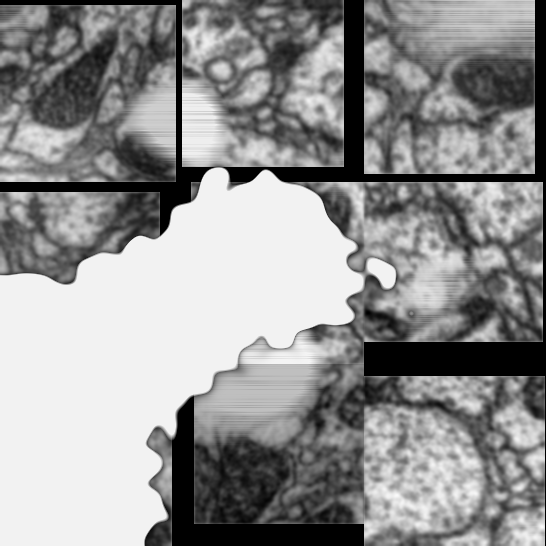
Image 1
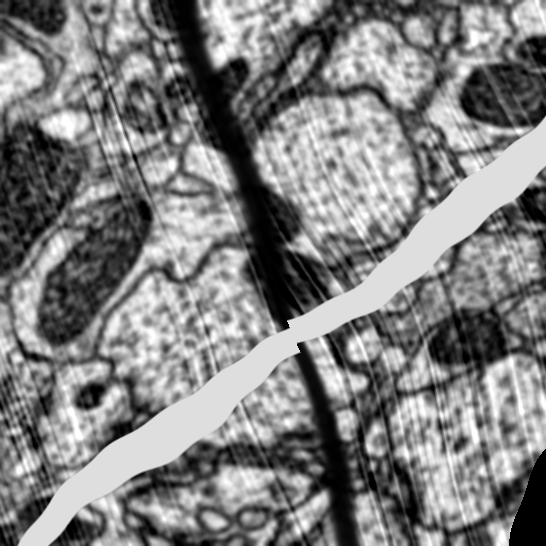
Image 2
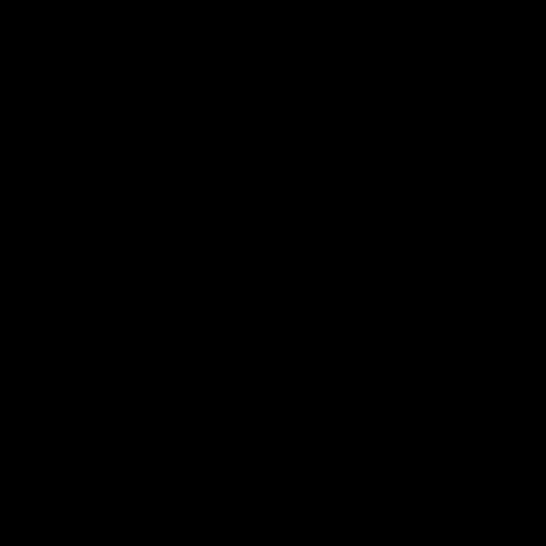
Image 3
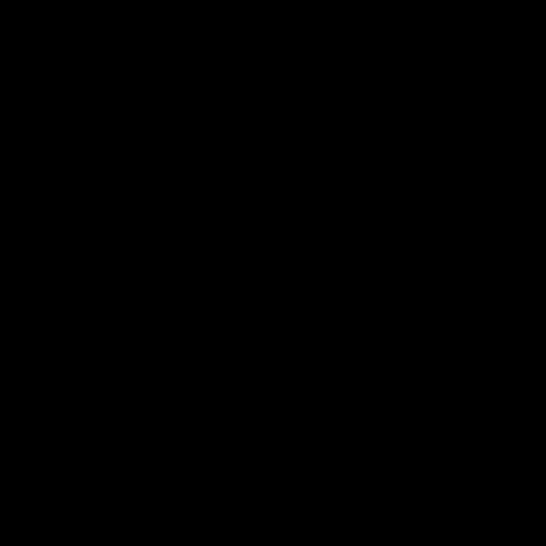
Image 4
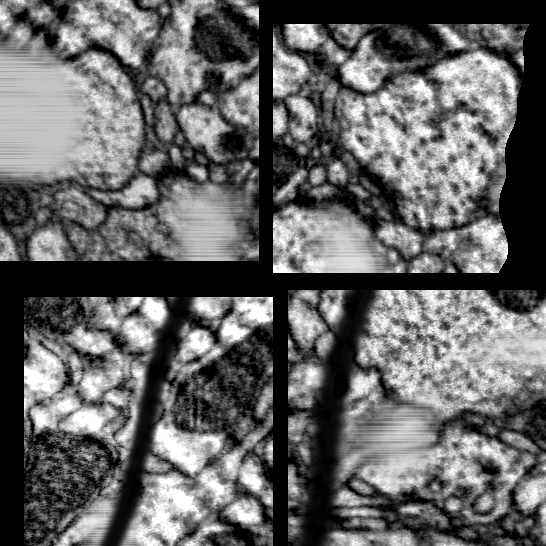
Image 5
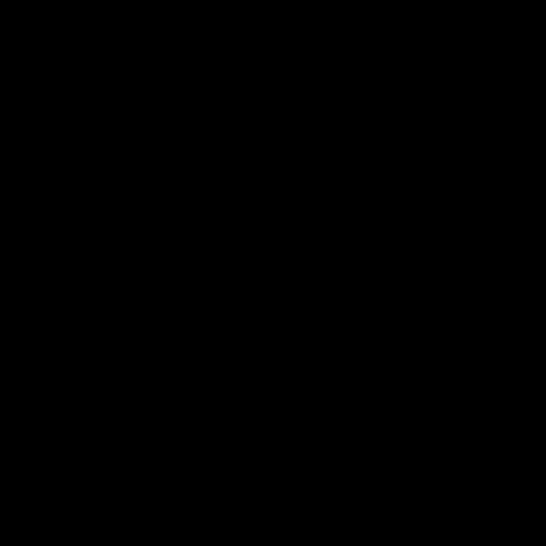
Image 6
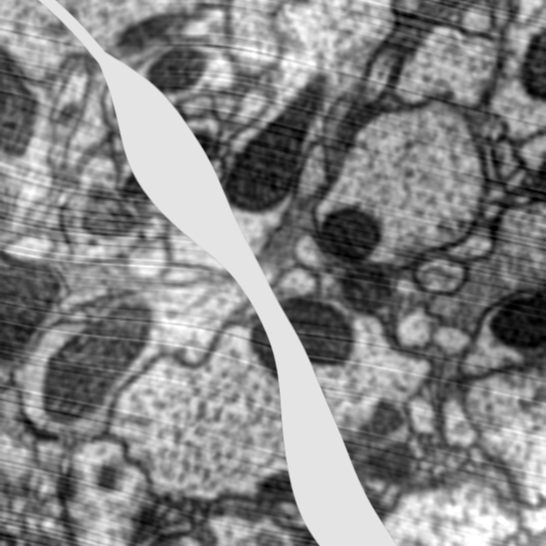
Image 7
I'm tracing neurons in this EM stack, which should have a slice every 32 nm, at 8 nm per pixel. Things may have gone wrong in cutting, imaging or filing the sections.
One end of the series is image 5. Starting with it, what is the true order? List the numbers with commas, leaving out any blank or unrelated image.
5, 2, 7, 1

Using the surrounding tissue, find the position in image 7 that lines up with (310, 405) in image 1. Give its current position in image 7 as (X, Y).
(55, 225)

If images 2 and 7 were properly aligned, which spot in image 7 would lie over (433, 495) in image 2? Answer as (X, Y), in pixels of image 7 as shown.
(535, 473)

